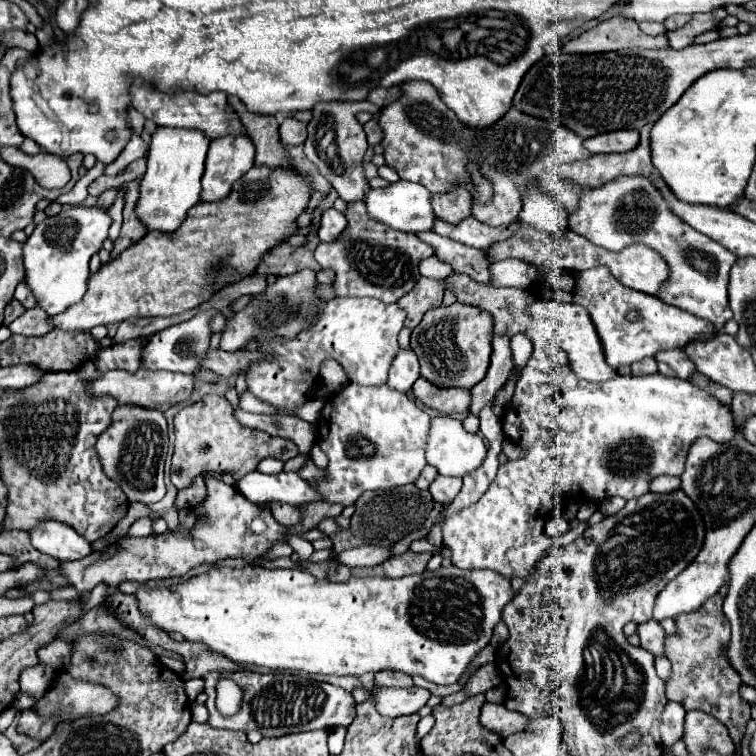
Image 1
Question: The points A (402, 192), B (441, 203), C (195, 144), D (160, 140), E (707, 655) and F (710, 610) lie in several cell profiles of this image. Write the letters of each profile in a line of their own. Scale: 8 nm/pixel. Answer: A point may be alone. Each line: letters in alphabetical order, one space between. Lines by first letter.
A
B
C D
E F

